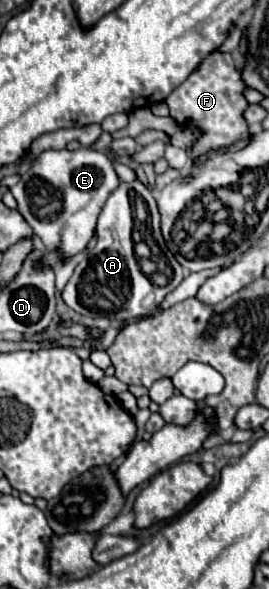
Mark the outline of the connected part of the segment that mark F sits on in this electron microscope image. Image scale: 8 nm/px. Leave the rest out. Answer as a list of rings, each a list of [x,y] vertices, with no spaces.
[[[211,52],[191,76],[167,96],[169,116],[179,126],[193,126],[201,132],[199,140],[191,148],[191,158],[201,156],[201,152],[221,152],[229,144],[249,138],[249,124],[245,120],[245,110],[249,106],[245,92],[247,84],[241,80],[241,70],[235,66],[235,60],[229,52]]]

